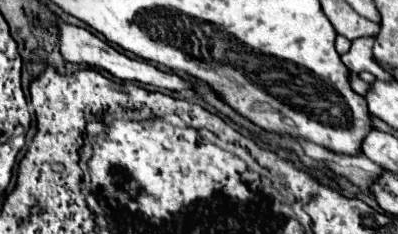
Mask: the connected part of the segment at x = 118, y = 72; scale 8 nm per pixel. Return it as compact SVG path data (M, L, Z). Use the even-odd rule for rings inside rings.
M59 22L59 44L61 44L61 56L71 62L71 64L87 64L87 66L97 66L103 68L107 72L111 72L115 78L119 80L131 80L131 82L141 82L141 84L153 84L157 88L163 90L183 90L183 88L191 88L189 82L185 82L183 78L179 78L177 74L171 72L163 72L159 70L155 64L139 60L139 58L129 58L125 54L121 54L119 50L115 50L111 44L107 44L107 40L99 38L97 34L91 34L85 28L79 26L71 26L65 22Z

